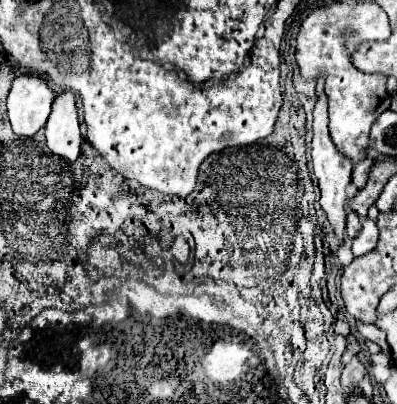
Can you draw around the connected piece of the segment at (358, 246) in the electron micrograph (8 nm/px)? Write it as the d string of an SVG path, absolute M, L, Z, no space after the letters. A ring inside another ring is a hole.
M366 216L366 218L362 218L360 234L352 240L352 252L354 252L354 256L362 256L362 254L374 250L376 244L378 244L378 226L374 220L370 220Z

